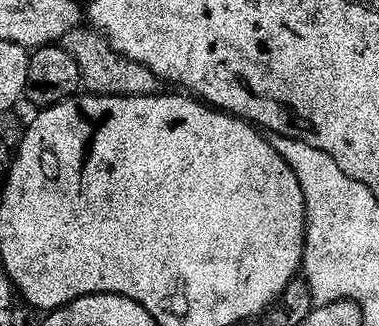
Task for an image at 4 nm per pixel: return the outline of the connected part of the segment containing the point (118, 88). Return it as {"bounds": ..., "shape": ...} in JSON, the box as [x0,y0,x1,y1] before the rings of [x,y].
{"bounds":[62,27,162,97],"shape":[[[74,27],[64,36],[62,48],[69,53],[81,71],[82,85],[89,94],[102,97],[155,97],[162,82],[142,63],[124,57],[105,37],[91,28]]]}

